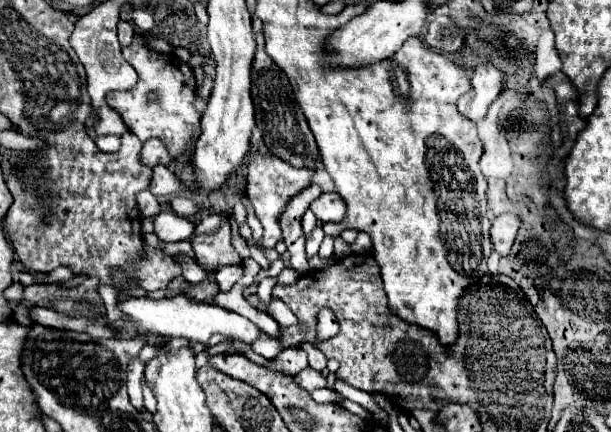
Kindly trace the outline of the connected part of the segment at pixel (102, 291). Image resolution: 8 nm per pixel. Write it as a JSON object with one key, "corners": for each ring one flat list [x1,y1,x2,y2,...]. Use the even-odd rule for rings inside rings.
{"corners":[[98,284,98,294,100,298,104,300,104,304,108,306,108,312,110,312,110,322,114,322,118,318,118,312,116,312,116,296,120,293,119,290,114,290,112,286,108,284]]}

